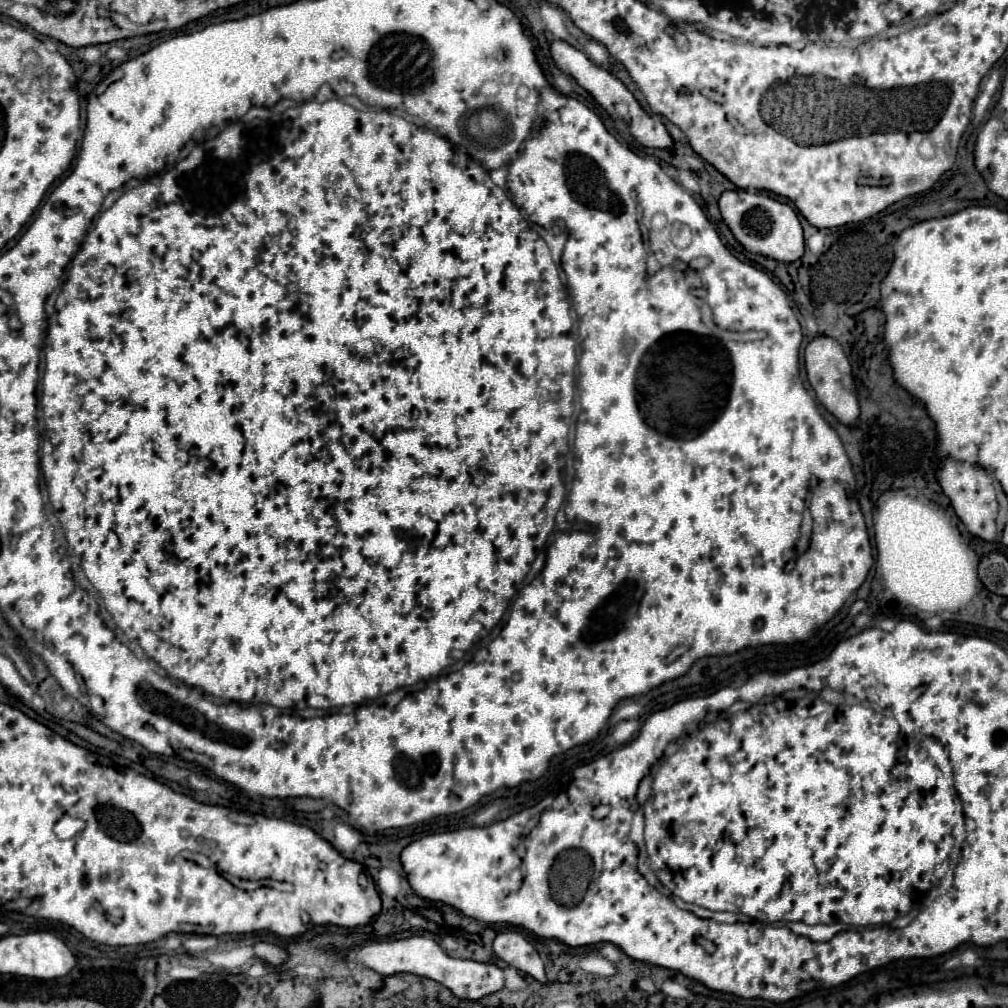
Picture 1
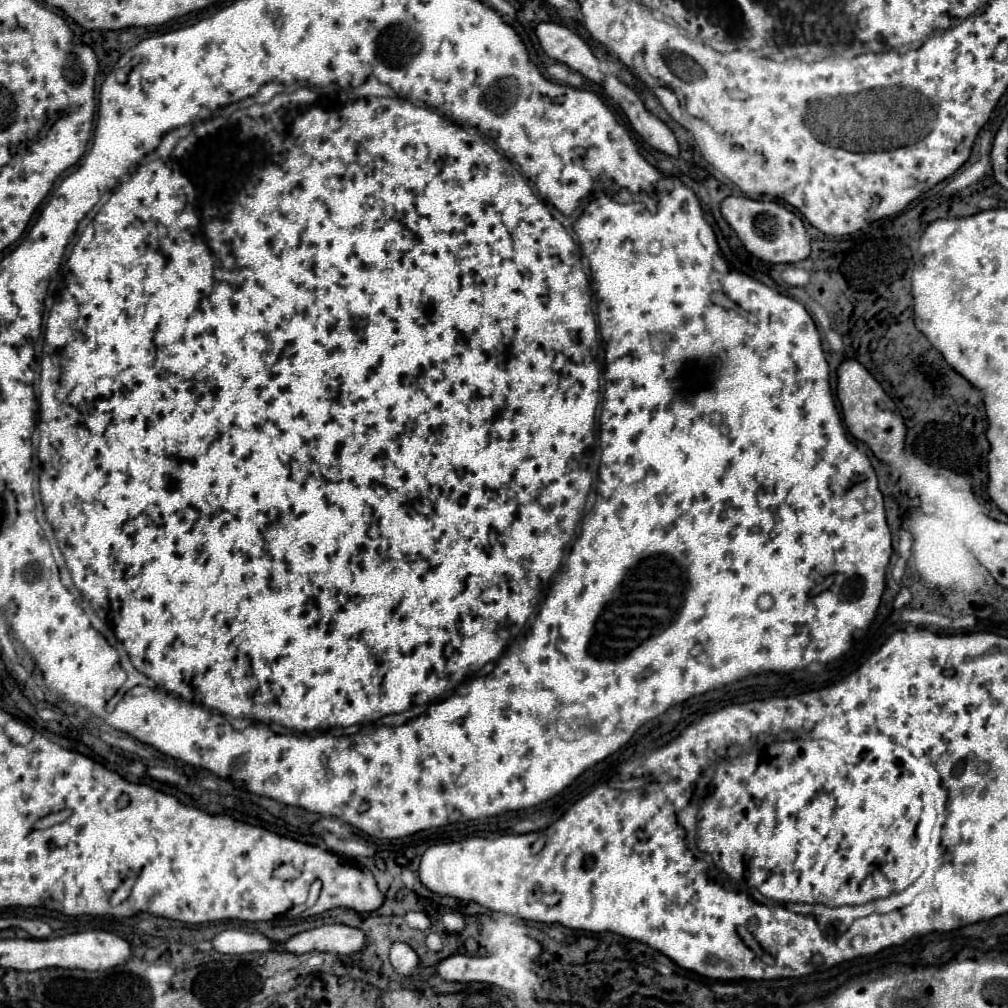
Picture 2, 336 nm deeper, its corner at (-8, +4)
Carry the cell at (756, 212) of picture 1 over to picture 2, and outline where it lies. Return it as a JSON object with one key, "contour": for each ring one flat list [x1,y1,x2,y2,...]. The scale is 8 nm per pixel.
{"contour":[[728,196,722,202,722,216,730,224,730,228,736,232,744,248,754,254,756,258,772,264,794,264,802,262,810,254,810,238,806,234,806,228,802,220,790,212,786,206,768,200,750,200,744,196]]}

